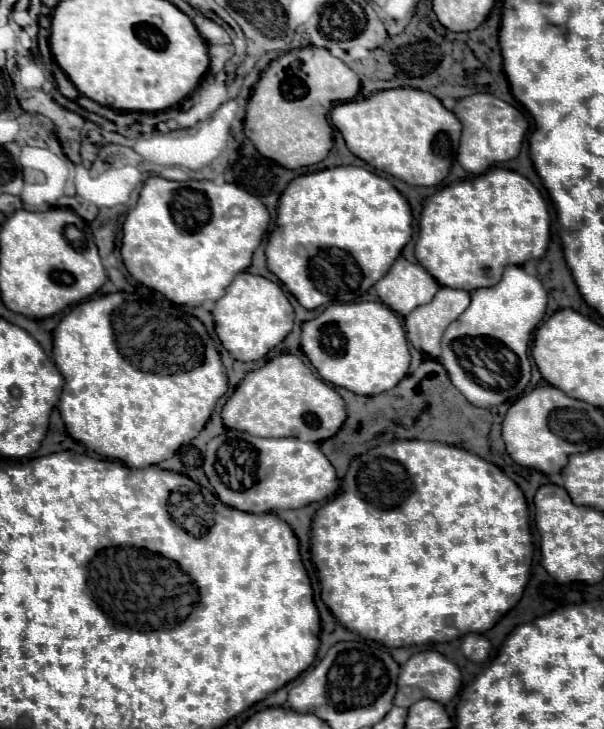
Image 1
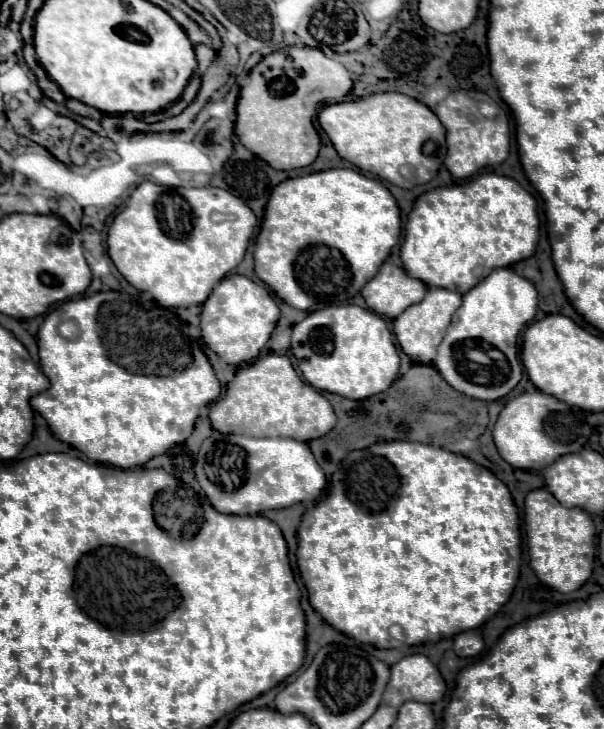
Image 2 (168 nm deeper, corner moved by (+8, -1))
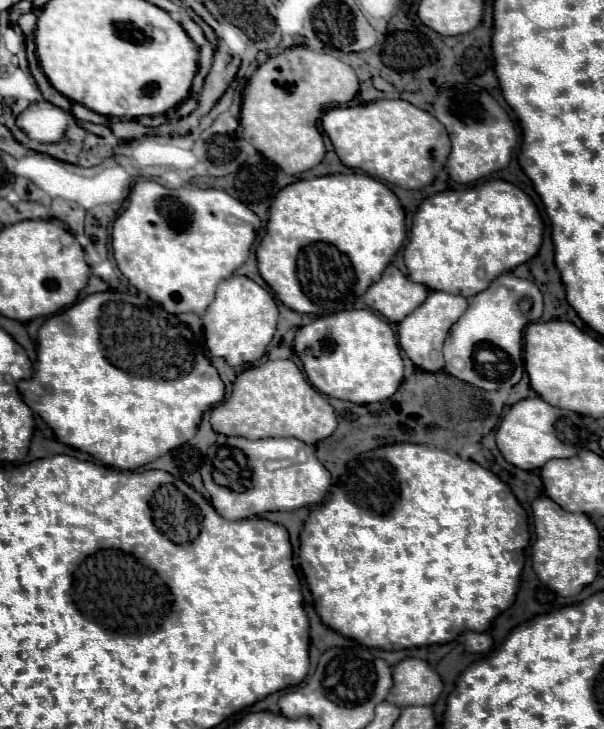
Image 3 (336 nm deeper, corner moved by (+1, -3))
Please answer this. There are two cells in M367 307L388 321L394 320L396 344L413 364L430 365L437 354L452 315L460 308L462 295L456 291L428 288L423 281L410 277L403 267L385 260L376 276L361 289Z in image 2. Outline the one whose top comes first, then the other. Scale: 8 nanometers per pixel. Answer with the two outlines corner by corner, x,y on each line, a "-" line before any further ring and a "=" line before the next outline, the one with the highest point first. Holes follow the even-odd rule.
385,260
376,276
361,289
367,307
392,321
408,307
420,303
429,288
423,281
410,277
403,267
=
429,288
424,299
408,307
404,313
394,319
396,344
413,364
430,365
437,354
437,347
442,342
446,328
450,325
452,315
460,308
462,295
456,291
441,288

